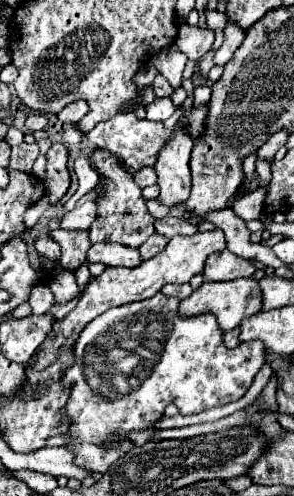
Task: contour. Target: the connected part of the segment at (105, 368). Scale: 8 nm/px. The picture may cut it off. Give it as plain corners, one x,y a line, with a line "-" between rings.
157,293
145,301
113,307
93,319
85,331
81,331
73,357
75,363
61,375
61,385
69,391
65,405
65,419
69,419
69,443
75,453
75,465
87,471
105,473
125,451
131,451
135,443
117,431
143,431
163,417
169,403
179,407
181,415
201,413
205,409
227,405
245,395
253,377
265,365
265,345
261,341
239,343
235,349
227,349
221,339
221,329
213,315
179,317
179,299

